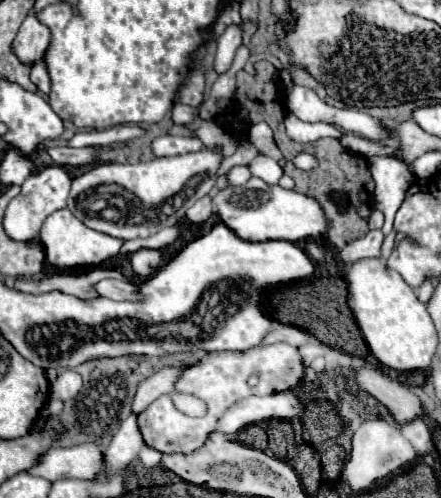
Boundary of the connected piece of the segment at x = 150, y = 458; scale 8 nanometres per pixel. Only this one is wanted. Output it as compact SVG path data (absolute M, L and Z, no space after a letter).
M143 447L141 453L139 453L139 459L141 459L141 463L143 463L147 469L151 469L151 467L159 465L161 453L159 453L157 449L153 449L153 447Z

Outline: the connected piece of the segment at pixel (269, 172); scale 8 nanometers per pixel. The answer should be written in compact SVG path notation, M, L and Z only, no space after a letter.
M259 155L257 159L253 159L251 165L249 165L249 169L251 169L251 173L253 173L255 177L263 179L263 181L269 183L269 185L277 185L277 181L279 181L281 175L283 175L281 165L279 165L275 159L265 157L265 155Z

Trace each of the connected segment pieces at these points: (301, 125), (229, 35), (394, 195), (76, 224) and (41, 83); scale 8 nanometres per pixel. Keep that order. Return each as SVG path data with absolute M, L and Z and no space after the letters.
M295 115L285 117L285 129L287 135L297 143L311 143L321 137L341 137L341 131L329 123L307 123Z
M229 25L217 41L217 55L215 55L215 73L217 75L229 71L239 45L241 45L241 29L237 25Z
M373 155L367 161L375 181L375 209L385 215L383 231L389 235L393 231L395 213L411 187L411 171L397 155Z
M61 209L61 211L55 211L53 215L49 215L49 219L45 219L45 223L41 227L39 239L45 247L47 261L59 269L71 269L71 267L79 267L79 265L101 265L103 261L115 257L121 251L121 245L125 243L117 237L111 237L111 235L85 227L79 219L75 219L71 215L69 209Z
M37 61L33 67L31 67L31 81L37 85L37 89L41 93L49 93L49 73L45 69L45 63L43 61Z

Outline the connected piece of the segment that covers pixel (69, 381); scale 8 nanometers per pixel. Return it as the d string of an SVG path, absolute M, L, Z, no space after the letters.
M65 369L51 383L51 397L57 397L61 401L69 401L69 399L77 397L81 385L83 385L81 375L77 371L73 371L73 369Z

